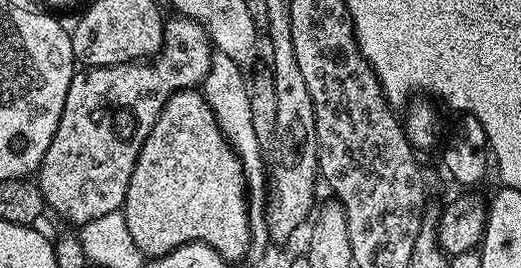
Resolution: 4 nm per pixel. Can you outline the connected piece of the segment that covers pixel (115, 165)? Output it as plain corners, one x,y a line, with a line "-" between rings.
173,18
165,20
162,47
152,61
75,70
60,125
36,172
45,206
59,220
81,225
119,210
126,202
136,157
170,96
197,88
208,77
210,36
194,19

